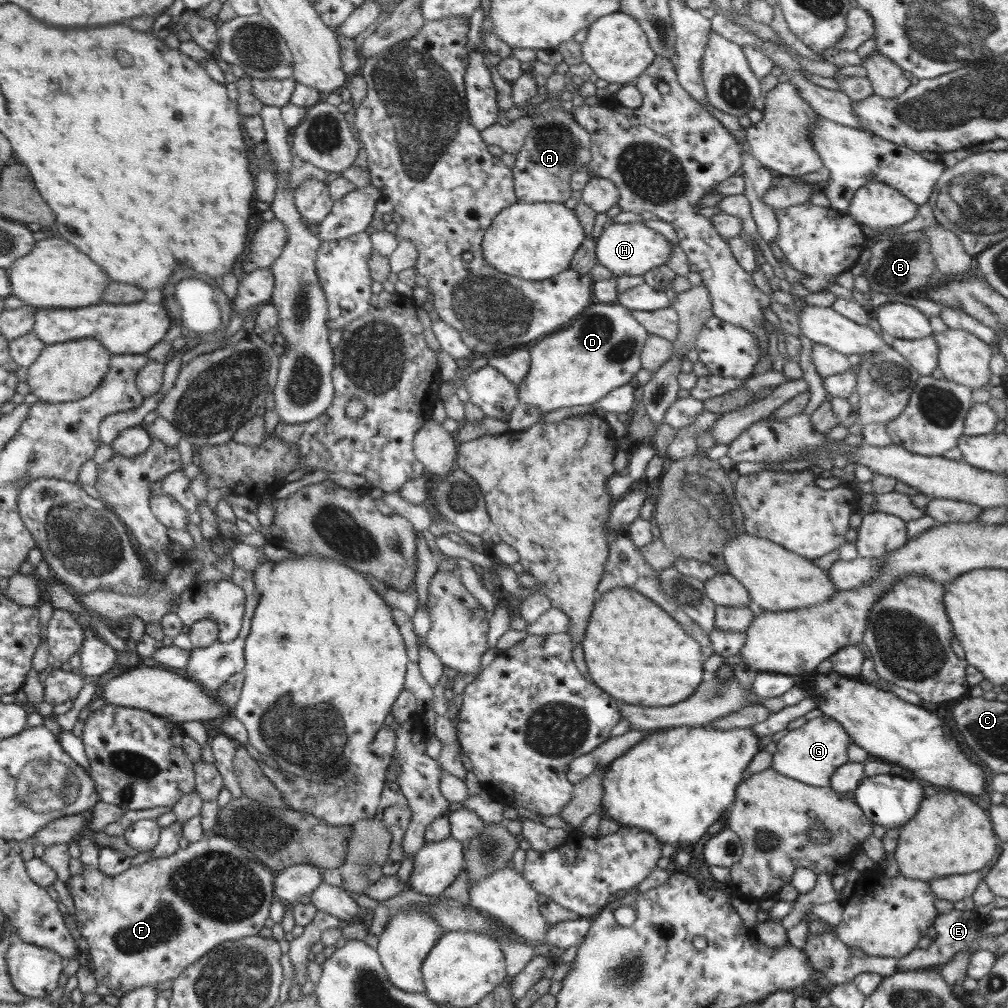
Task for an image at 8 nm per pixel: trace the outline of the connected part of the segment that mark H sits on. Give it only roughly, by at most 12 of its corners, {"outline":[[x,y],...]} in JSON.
{"outline":[[640,222],[612,223],[595,239],[614,276],[666,264],[673,245]]}

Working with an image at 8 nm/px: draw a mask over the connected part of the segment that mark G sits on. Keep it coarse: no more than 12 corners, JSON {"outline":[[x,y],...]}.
{"outline":[[822,715],[776,744],[770,768],[830,787],[851,738]]}

